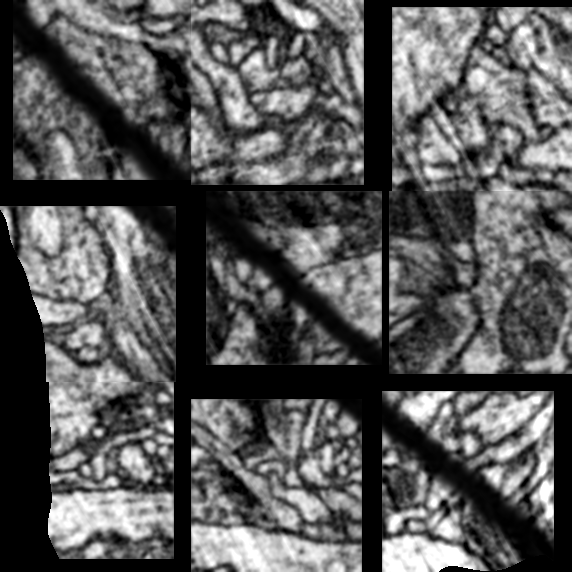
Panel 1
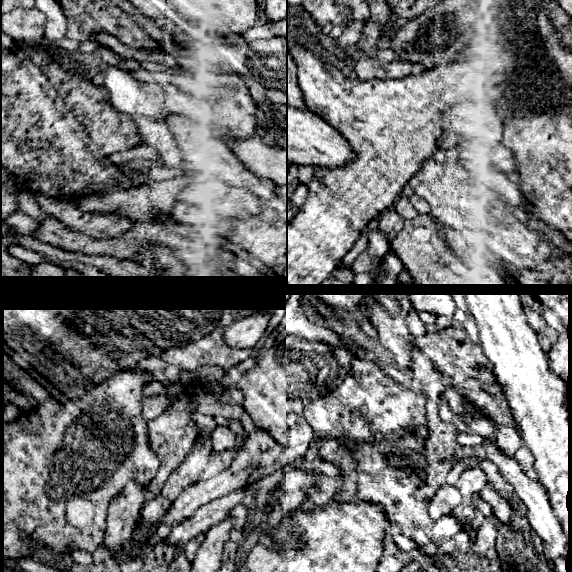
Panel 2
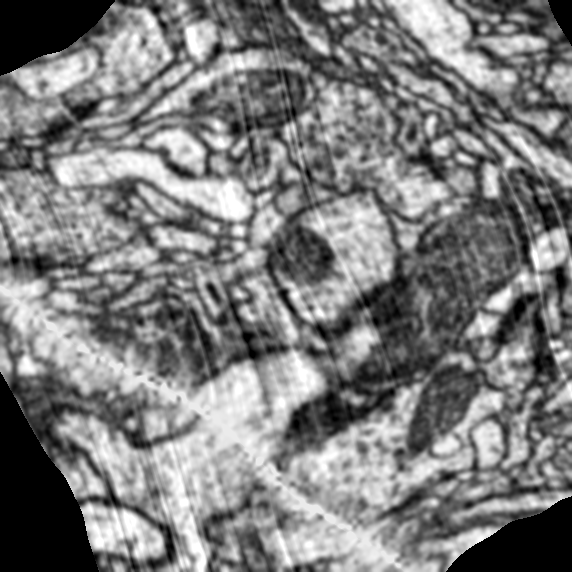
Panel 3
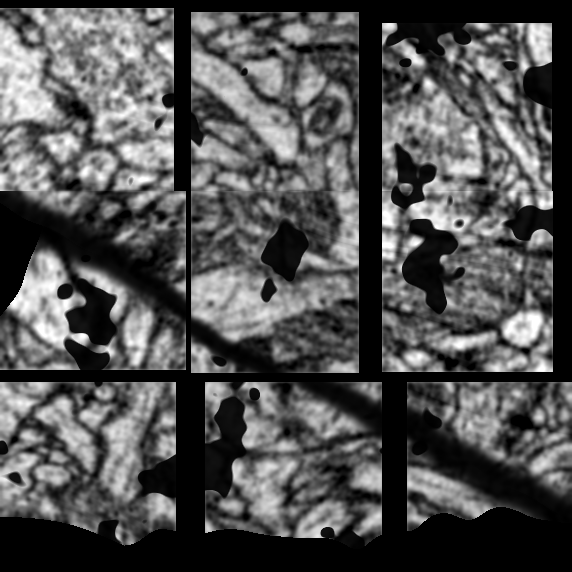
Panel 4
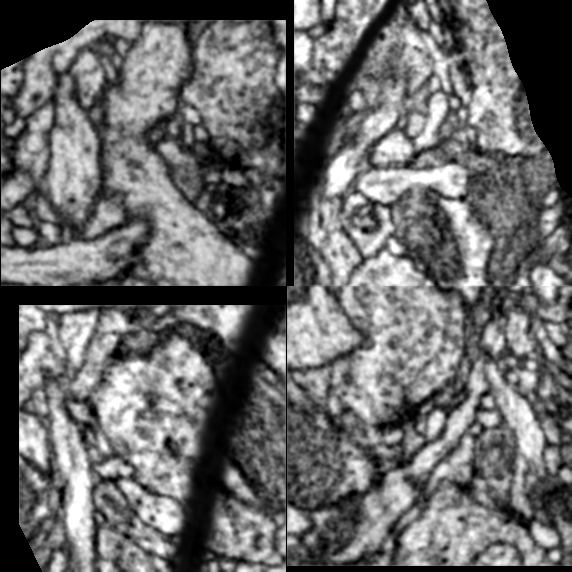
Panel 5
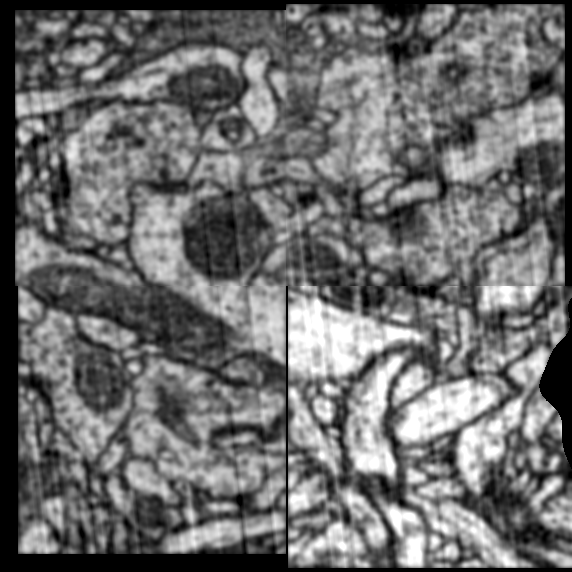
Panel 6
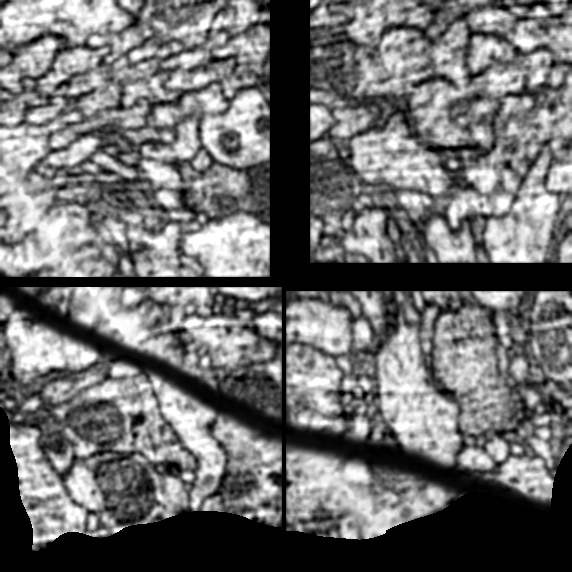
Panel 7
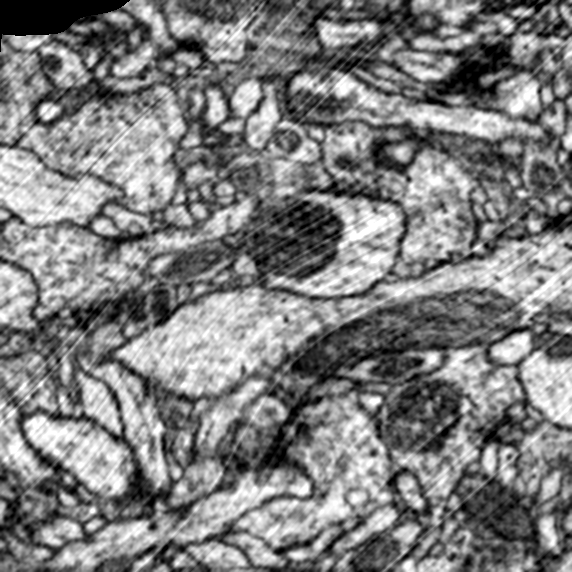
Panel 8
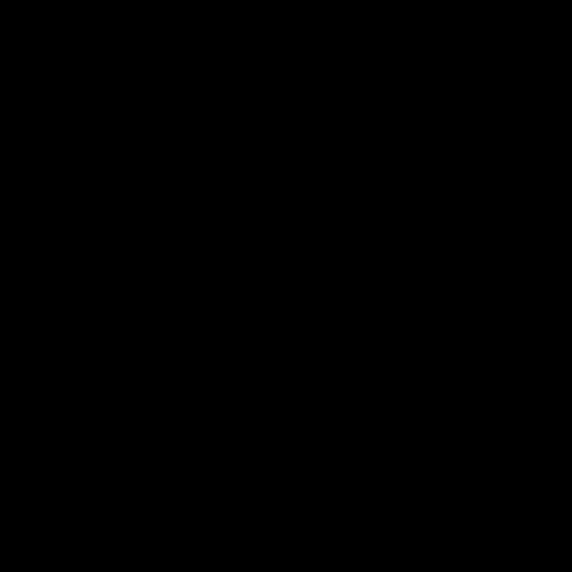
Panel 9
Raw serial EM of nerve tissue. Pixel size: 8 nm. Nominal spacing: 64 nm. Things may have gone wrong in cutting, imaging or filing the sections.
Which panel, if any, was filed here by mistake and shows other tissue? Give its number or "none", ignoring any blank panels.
7

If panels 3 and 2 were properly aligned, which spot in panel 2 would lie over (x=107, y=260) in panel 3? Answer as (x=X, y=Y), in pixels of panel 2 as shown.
(x=101, y=205)

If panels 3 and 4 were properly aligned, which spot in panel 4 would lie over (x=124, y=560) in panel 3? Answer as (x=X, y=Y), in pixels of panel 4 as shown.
(x=19, y=329)

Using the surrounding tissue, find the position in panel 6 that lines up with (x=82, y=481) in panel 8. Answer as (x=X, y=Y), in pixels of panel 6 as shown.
(x=436, y=440)

